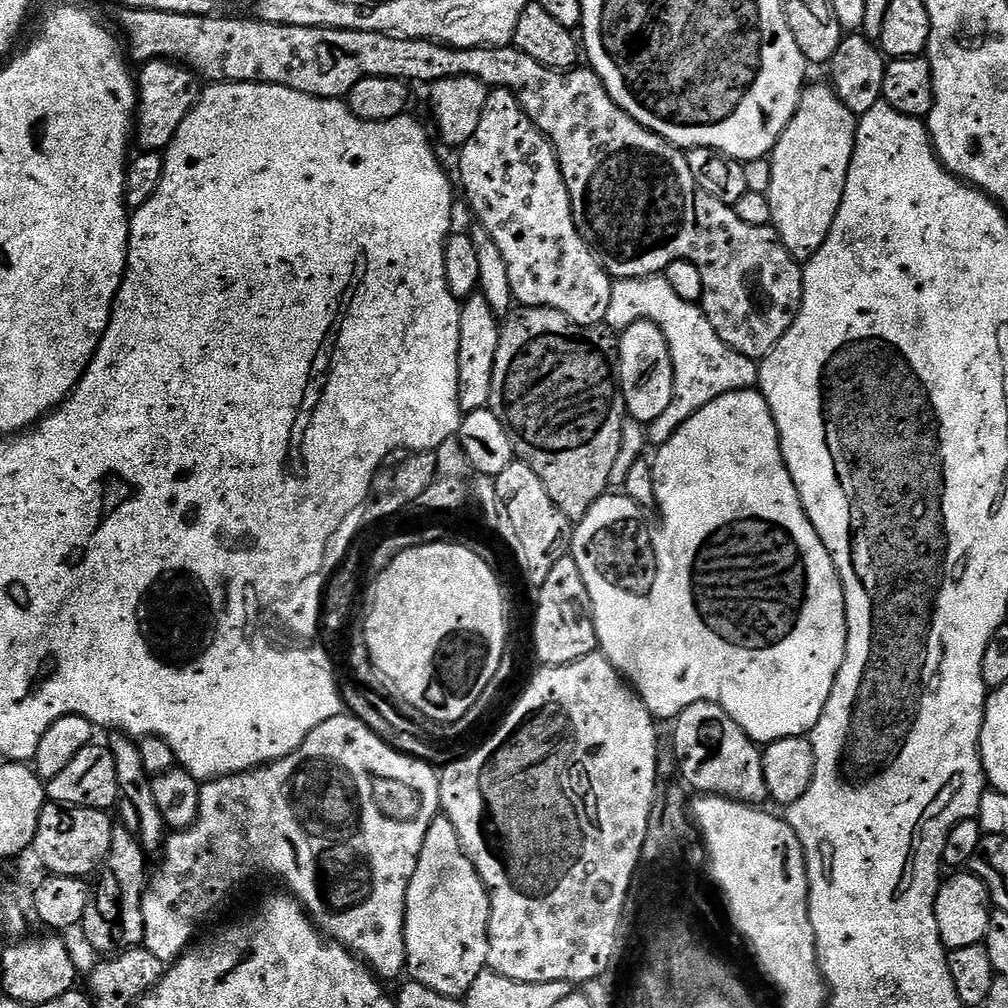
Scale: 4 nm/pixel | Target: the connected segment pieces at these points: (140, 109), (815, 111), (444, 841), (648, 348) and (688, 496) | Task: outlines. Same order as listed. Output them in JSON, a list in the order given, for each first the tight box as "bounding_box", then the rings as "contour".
[{"bounding_box":[134,60,202,153],"contour":[[[149,60],[138,72],[138,103],[134,121],[134,140],[146,152],[163,153],[178,134],[178,126],[190,114],[202,95],[202,84],[191,68],[170,60]]]},{"bounding_box":[767,83,857,262],"contour":[[[827,83],[805,87],[800,95],[794,118],[782,130],[778,142],[771,150],[772,173],[770,174],[770,190],[767,198],[772,215],[771,227],[782,238],[786,250],[795,260],[807,262],[826,242],[830,230],[834,226],[834,218],[838,214],[838,206],[842,206],[842,194],[846,190],[846,174],[850,170],[850,162],[856,145],[857,117],[837,98]]]},{"bounding_box":[404,815,488,998],"contour":[[[437,815],[435,820],[430,822],[430,830],[426,830],[426,842],[422,842],[420,857],[416,863],[414,874],[408,880],[408,893],[404,899],[404,958],[406,961],[406,972],[415,983],[426,986],[443,996],[453,998],[467,997],[470,986],[474,986],[476,979],[486,971],[488,962],[488,890],[476,873],[476,867],[470,862],[470,858],[464,853],[464,847],[460,844],[458,830],[454,830],[454,822],[450,822],[447,816]]]},{"bounding_box":[618,320,676,426],"contour":[[[635,320],[619,333],[618,347],[618,379],[627,415],[631,419],[633,416],[641,426],[653,424],[659,416],[666,414],[666,406],[670,406],[674,398],[676,385],[666,338],[658,325],[649,320]]]},{"bounding_box":[570,388,848,746],"contour":[[[747,388],[741,392],[731,392],[730,394],[722,394],[722,398],[714,398],[714,402],[710,402],[706,406],[702,406],[702,410],[698,410],[686,422],[682,422],[682,426],[674,435],[655,449],[656,460],[654,459],[654,479],[656,482],[656,495],[658,497],[658,513],[660,512],[660,525],[657,528],[648,529],[648,520],[639,504],[634,503],[626,494],[620,496],[612,496],[613,494],[605,494],[600,497],[598,502],[594,502],[594,506],[590,506],[588,513],[581,518],[575,525],[572,533],[572,543],[570,545],[570,554],[574,558],[574,562],[578,562],[578,570],[582,570],[582,582],[586,582],[586,590],[588,597],[592,603],[592,621],[594,622],[594,630],[596,631],[596,642],[599,651],[603,652],[605,658],[619,670],[621,676],[628,681],[629,685],[634,689],[640,701],[647,706],[648,711],[652,713],[657,721],[671,721],[679,716],[682,710],[686,710],[686,706],[690,706],[694,702],[710,702],[722,706],[722,710],[726,710],[726,714],[730,714],[730,718],[734,718],[734,722],[738,722],[738,726],[752,740],[759,742],[761,745],[767,746],[775,740],[782,738],[790,738],[791,736],[804,736],[811,733],[812,727],[818,722],[818,718],[822,714],[822,710],[826,706],[826,702],[830,698],[830,690],[834,690],[834,682],[838,670],[842,666],[842,662],[846,658],[846,642],[848,641],[848,619],[846,618],[846,598],[844,597],[844,583],[840,581],[840,575],[836,572],[836,563],[832,560],[832,555],[826,550],[826,546],[822,542],[822,538],[818,534],[818,530],[814,530],[814,526],[808,520],[806,510],[800,501],[800,495],[796,489],[794,478],[790,478],[790,470],[784,461],[784,455],[780,449],[780,431],[776,429],[776,423],[772,417],[770,406],[766,402],[766,398],[758,390]]]}]

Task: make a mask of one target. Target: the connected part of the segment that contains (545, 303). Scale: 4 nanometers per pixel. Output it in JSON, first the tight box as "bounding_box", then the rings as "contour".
{"bounding_box":[458,87,613,328],"contour":[[[493,87],[489,91],[486,106],[482,110],[482,122],[478,122],[478,130],[474,130],[474,138],[470,138],[470,142],[466,142],[464,147],[459,149],[458,156],[460,156],[460,184],[464,187],[464,196],[468,199],[473,214],[480,219],[477,220],[479,227],[488,231],[490,238],[494,238],[498,250],[502,250],[502,258],[506,258],[506,270],[510,274],[510,290],[515,303],[525,308],[553,308],[562,314],[566,314],[575,324],[580,324],[583,328],[603,325],[606,310],[610,310],[613,277],[609,276],[608,269],[598,259],[593,245],[589,243],[585,233],[574,222],[572,199],[568,193],[568,187],[564,181],[556,151],[552,149],[548,137],[538,130],[535,122],[522,110],[522,106],[514,98],[514,94],[509,88]]]}

